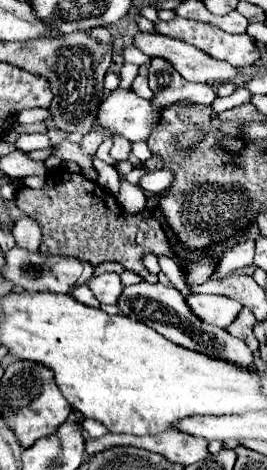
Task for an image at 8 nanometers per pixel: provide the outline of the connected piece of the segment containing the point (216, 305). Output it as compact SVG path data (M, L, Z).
M190 295L186 301L200 319L222 329L226 329L238 317L240 309L244 309L238 301L222 295Z

